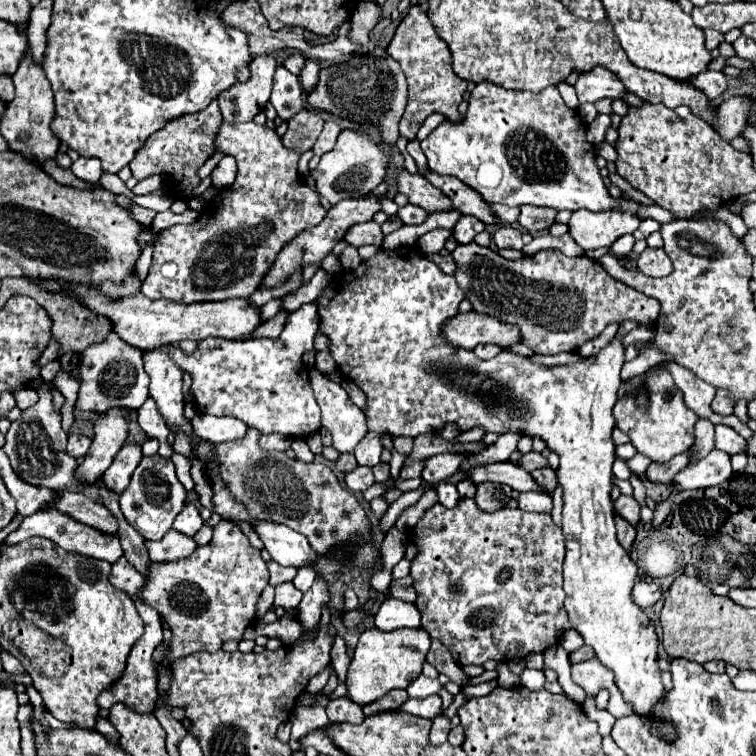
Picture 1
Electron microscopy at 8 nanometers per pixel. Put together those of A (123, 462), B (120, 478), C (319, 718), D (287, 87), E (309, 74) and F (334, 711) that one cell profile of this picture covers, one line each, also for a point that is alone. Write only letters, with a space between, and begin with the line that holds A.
A B
C
D
E
F

